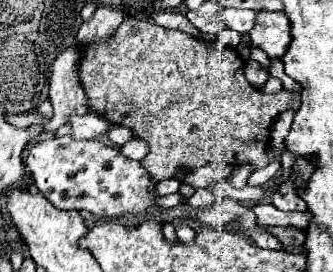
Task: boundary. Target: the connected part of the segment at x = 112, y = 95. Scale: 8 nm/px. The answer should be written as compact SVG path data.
M126 17L122 21L122 25L104 41L96 41L96 43L88 43L84 47L80 47L82 57L80 57L80 65L78 65L78 77L80 83L86 91L88 97L88 107L92 111L96 111L98 115L104 115L106 121L110 121L112 125L124 125L128 129L132 129L132 135L146 141L148 143L148 155L140 161L144 165L144 169L148 171L148 175L152 177L152 189L164 181L164 179L172 179L176 169L184 169L184 171L192 171L198 167L204 167L208 163L218 163L218 165L254 165L256 169L264 169L266 165L270 165L270 157L268 157L268 143L270 143L270 127L274 125L274 121L278 119L280 113L288 111L288 109L298 109L300 107L300 97L298 93L292 91L280 91L280 93L260 93L260 89L252 87L244 73L242 73L242 57L238 55L235 48L241 41L240 34L231 29L224 29L216 35L215 41L202 41L196 37L190 37L182 31L170 31L170 29L162 29L146 19L136 19L136 17Z

